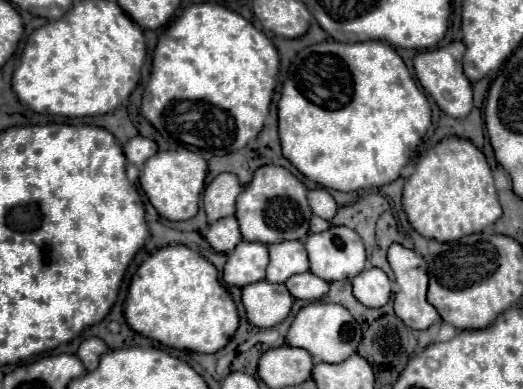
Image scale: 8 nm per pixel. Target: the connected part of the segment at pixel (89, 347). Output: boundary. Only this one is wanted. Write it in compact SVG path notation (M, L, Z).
M90 337L86 341L80 343L80 349L78 349L78 359L84 363L86 371L94 371L98 367L98 361L100 361L100 355L106 353L106 345L102 339L98 337Z

